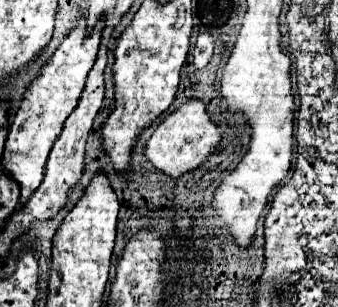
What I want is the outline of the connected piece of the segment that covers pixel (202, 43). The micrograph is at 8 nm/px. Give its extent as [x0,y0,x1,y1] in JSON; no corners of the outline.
[194,36,214,68]

